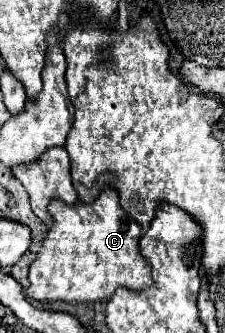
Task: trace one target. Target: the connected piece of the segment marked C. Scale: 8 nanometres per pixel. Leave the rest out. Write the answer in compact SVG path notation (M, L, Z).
M104 188L104 192L100 192L100 196L90 204L76 202L70 206L62 200L52 200L48 204L48 214L52 214L54 224L30 266L28 294L32 298L104 302L118 286L142 290L152 284L150 266L138 248L142 228L120 206L114 188Z

